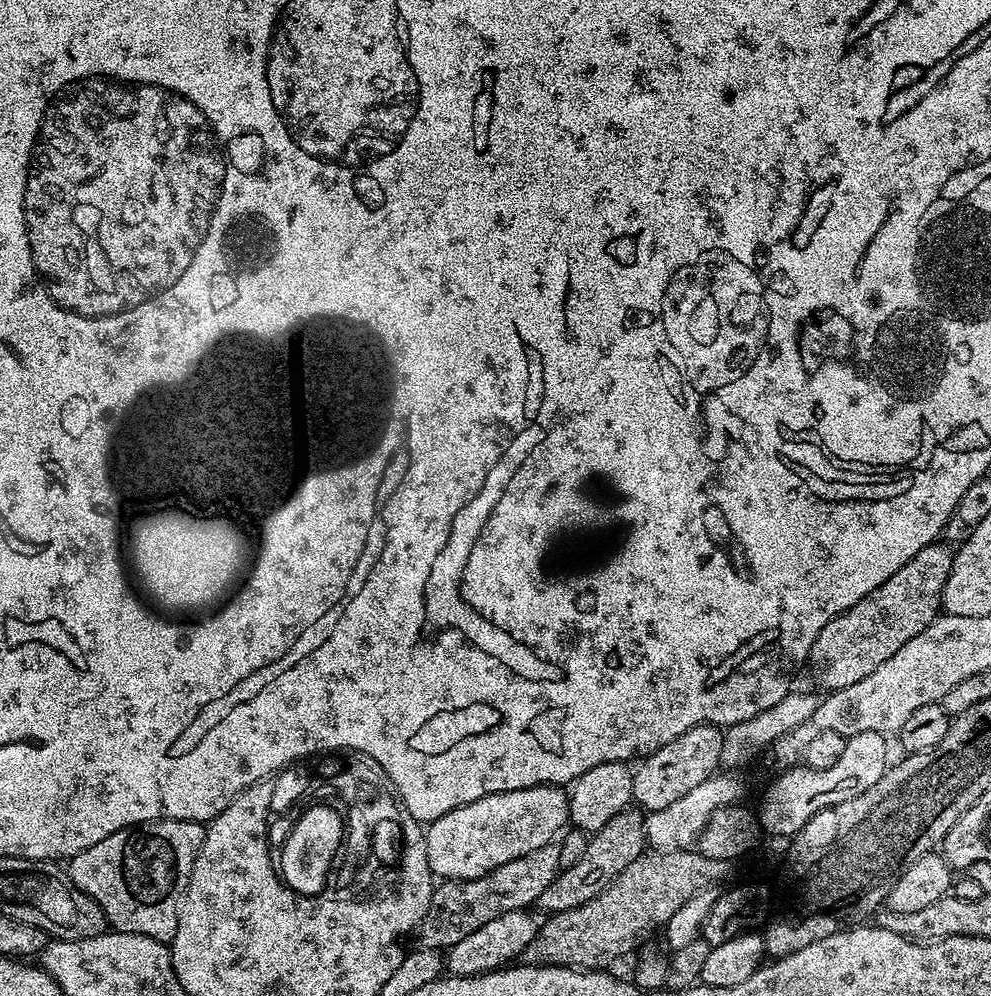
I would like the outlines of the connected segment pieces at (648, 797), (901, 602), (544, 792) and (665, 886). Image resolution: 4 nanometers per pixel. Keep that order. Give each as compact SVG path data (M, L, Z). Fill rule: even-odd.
M696 724L686 734L678 734L674 742L666 742L666 746L643 757L633 771L633 801L645 813L666 810L666 806L690 794L694 786L717 775L716 767L722 764L724 735L717 725Z
M944 542L918 550L918 554L914 554L914 558L910 558L910 562L906 562L906 566L898 570L898 574L890 574L890 578L886 578L882 586L870 590L866 598L854 602L850 610L838 614L833 620L826 622L826 626L822 626L812 647L810 664L816 667L816 676L824 690L837 692L846 686L854 686L854 682L866 678L866 674L874 674L874 670L878 670L878 666L882 666L886 658L891 658L898 650L902 650L902 646L906 646L910 638L922 634L922 630L926 630L926 626L936 620L942 608L946 578L950 578L953 555L953 549Z
M539 784L533 788L490 794L486 798L478 798L474 802L450 810L442 818L431 821L424 833L433 877L441 881L482 878L482 874L506 862L514 862L514 858L522 858L522 854L530 854L530 850L538 850L538 846L553 843L569 823L568 803L569 793L563 787Z
M675 848L665 852L646 850L598 898L590 898L590 902L582 902L582 906L574 906L565 912L554 912L541 923L536 931L534 942L526 946L523 959L529 964L564 964L567 968L583 968L585 970L600 970L605 966L612 966L615 960L623 958L627 952L635 953L641 947L640 940L644 940L652 931L663 929L670 918L674 918L674 913L682 910L690 898L704 888L711 888L719 885L719 880L727 874L730 868L729 861L706 858L699 850L689 850L686 848Z

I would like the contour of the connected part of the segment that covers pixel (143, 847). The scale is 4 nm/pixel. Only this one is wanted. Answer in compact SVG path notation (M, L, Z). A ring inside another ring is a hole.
M149 820L135 829L123 828L71 857L66 875L73 888L82 890L98 906L115 931L142 934L171 945L178 930L180 906L205 825L199 820Z

